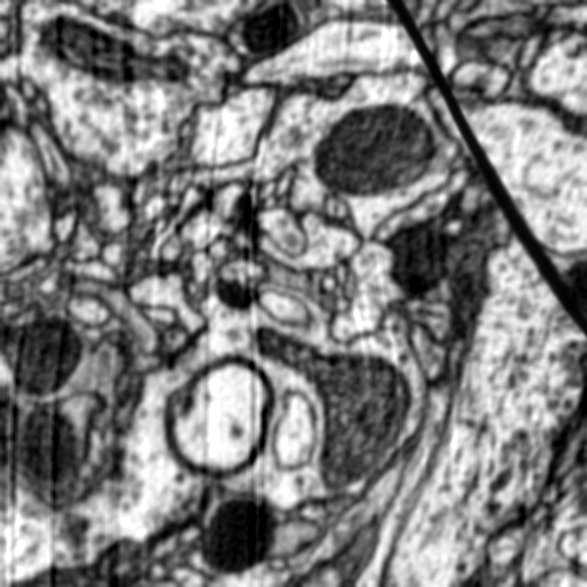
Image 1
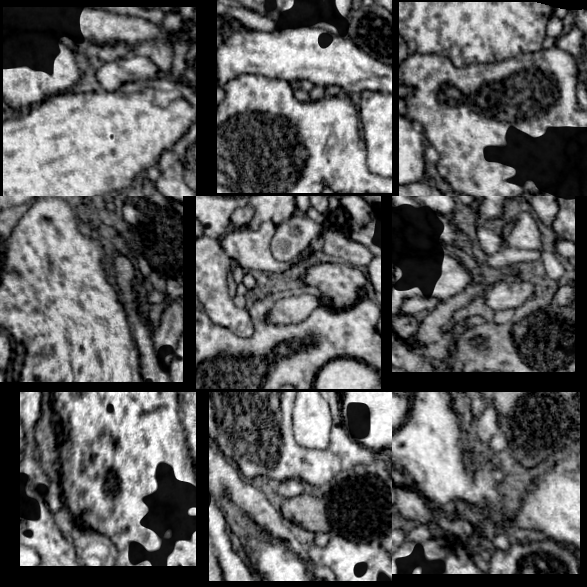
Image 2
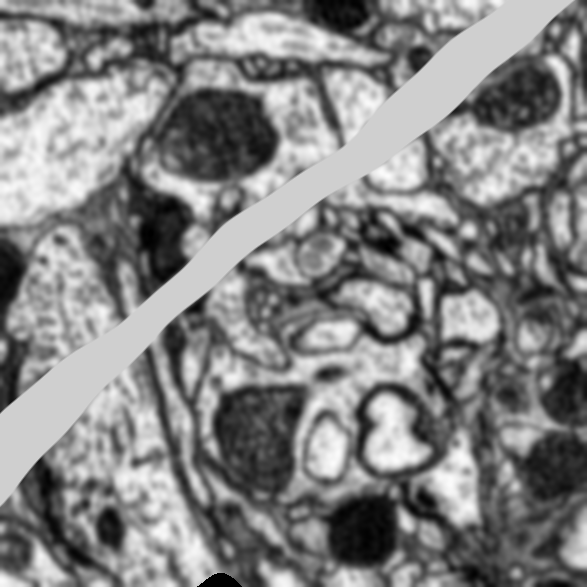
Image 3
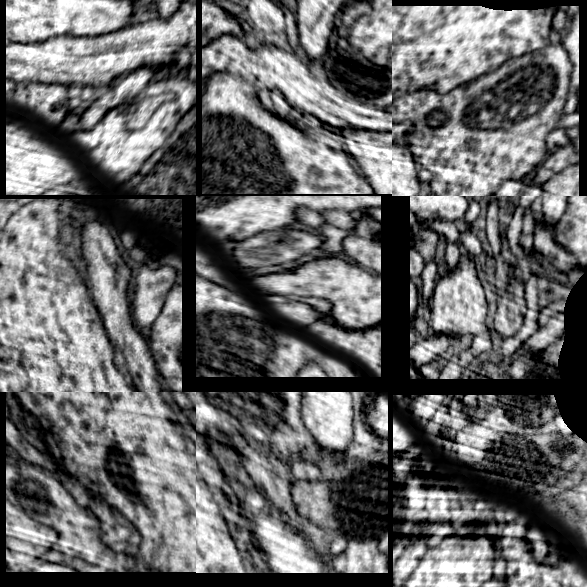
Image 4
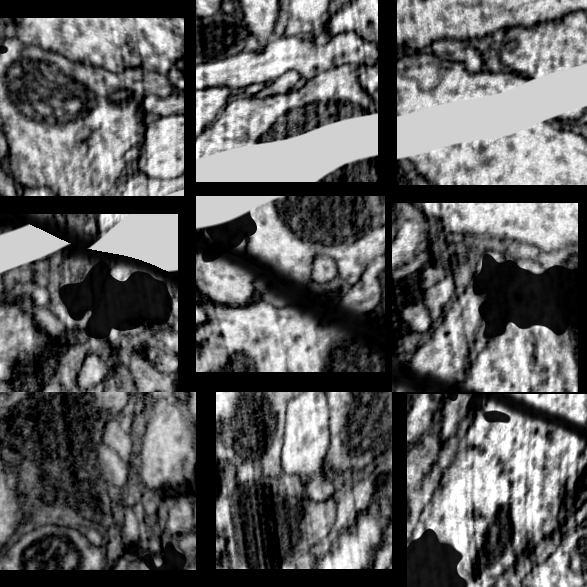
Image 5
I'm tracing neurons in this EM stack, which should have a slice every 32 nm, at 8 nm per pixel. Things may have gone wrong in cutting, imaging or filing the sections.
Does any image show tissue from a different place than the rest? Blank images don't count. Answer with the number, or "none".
none

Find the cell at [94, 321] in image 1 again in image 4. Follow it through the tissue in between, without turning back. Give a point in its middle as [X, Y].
[509, 315]

